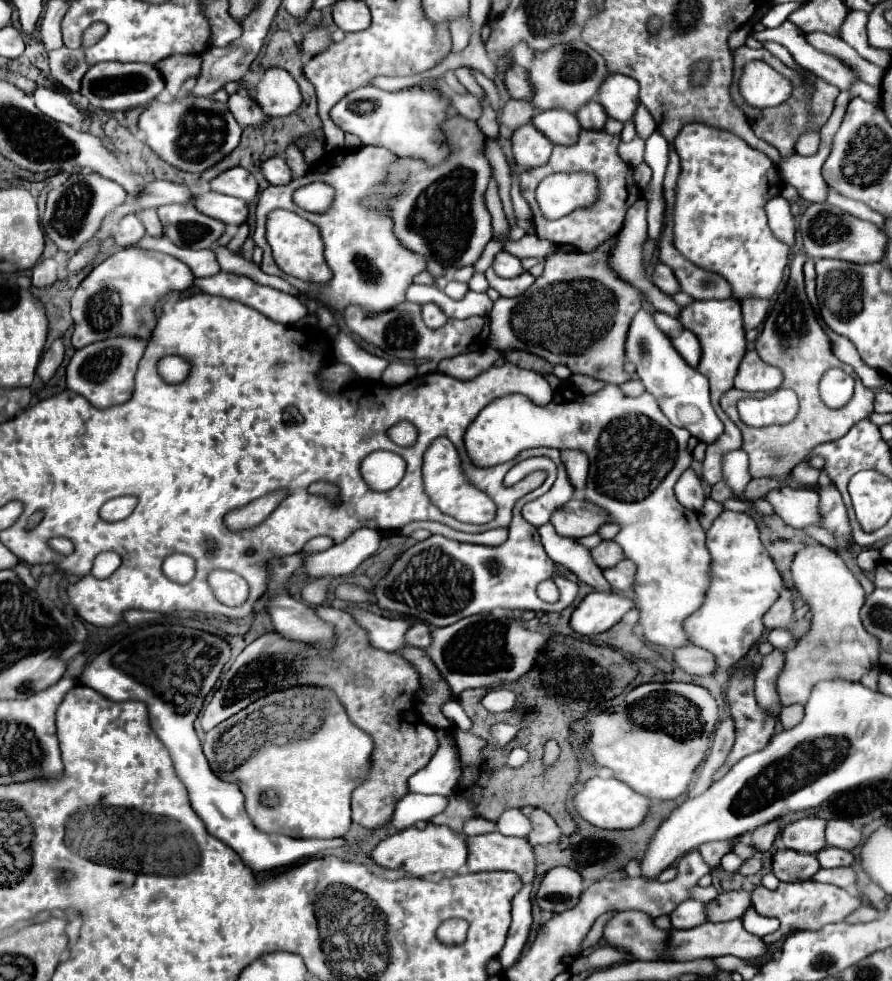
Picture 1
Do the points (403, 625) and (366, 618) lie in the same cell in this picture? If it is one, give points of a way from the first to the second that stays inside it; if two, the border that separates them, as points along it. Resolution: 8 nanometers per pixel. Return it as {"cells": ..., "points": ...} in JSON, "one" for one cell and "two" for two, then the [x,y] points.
{"cells":"one","points":[[385,626]]}

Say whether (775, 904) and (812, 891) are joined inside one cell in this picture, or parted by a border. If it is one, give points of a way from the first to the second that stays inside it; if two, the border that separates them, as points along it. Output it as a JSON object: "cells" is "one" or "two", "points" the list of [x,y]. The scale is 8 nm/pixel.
{"cells":"one","points":[[793,901]]}

